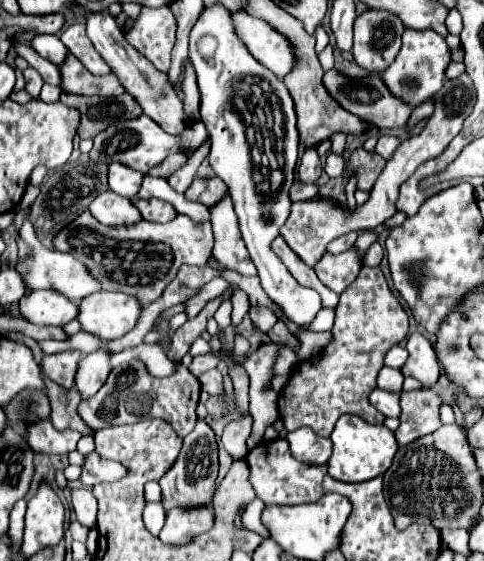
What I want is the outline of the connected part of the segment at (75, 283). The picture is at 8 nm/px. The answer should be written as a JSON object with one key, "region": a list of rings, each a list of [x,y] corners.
{"region":[[[29,215],[25,217],[25,221],[23,221],[23,225],[21,225],[21,237],[23,237],[23,239],[31,245],[31,249],[33,249],[33,257],[31,257],[27,263],[19,263],[19,265],[17,265],[17,269],[21,271],[21,277],[23,277],[25,287],[31,287],[33,291],[35,291],[35,289],[57,289],[57,291],[61,291],[63,295],[67,295],[69,299],[75,299],[77,303],[79,303],[83,297],[87,297],[87,295],[91,295],[91,293],[95,293],[95,291],[101,289],[101,283],[93,277],[93,273],[91,273],[81,261],[77,261],[77,259],[75,259],[73,255],[69,255],[69,253],[59,253],[59,251],[47,249],[47,247],[43,247],[43,245],[35,239],[35,231]]]}

